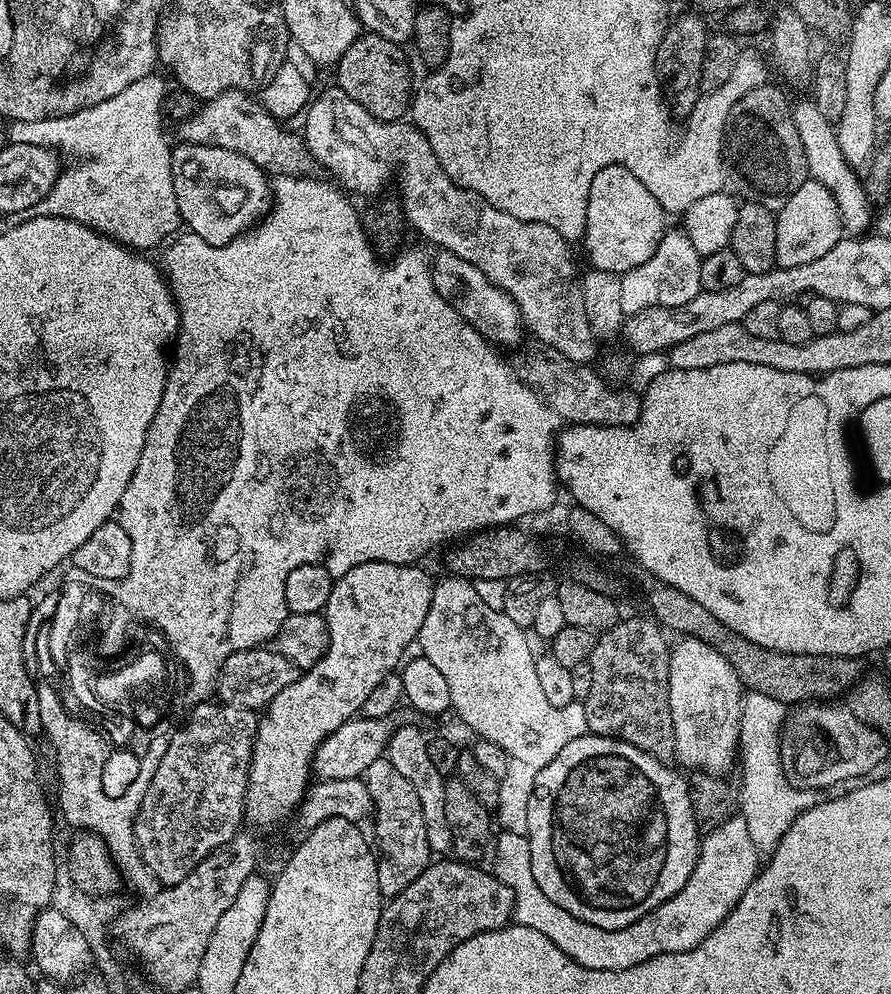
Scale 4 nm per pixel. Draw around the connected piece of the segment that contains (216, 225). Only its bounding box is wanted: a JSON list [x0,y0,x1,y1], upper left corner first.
[172,142,274,248]

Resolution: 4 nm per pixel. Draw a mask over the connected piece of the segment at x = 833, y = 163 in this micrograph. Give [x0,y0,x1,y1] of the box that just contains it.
[790,103,872,234]

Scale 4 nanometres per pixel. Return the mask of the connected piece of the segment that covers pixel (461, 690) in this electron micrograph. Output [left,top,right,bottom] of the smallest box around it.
[418,574,588,834]

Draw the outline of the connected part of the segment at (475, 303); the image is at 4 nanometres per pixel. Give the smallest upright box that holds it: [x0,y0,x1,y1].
[430,250,526,349]

